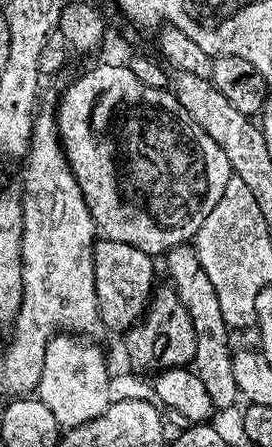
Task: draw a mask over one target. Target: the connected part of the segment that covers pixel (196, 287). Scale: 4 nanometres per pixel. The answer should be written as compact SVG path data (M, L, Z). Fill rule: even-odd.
M194 245L175 246L167 251L165 261L167 261L167 274L171 277L168 278L170 285L175 287L181 304L185 304L185 312L189 312L189 320L193 320L193 332L197 336L197 352L193 363L194 372L197 376L201 376L201 384L205 384L205 392L209 392L209 400L213 400L216 411L222 412L222 410L229 409L235 401L240 401L241 395L233 380L233 364L231 363L233 346L227 343L229 327L223 319L221 304L217 304L217 292L213 292L213 284L209 284L209 278L205 276L201 264L197 260Z

